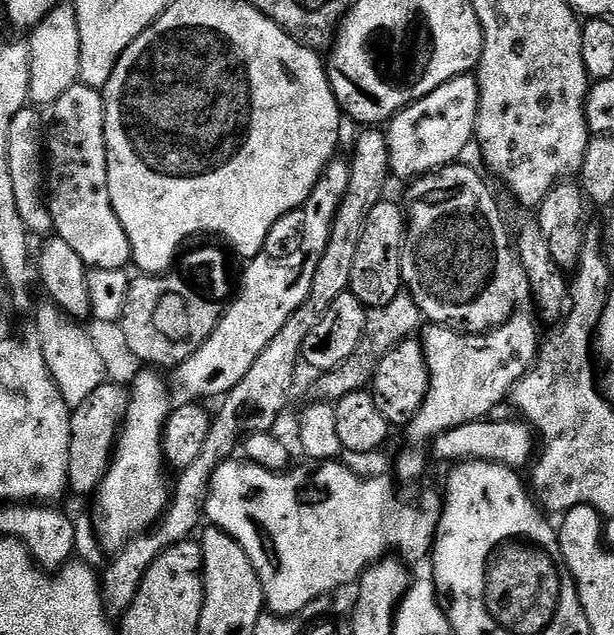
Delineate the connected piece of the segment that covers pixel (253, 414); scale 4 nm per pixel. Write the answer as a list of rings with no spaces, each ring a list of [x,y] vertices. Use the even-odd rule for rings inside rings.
[[[367,128],[355,142],[355,151],[349,157],[351,175],[349,188],[341,200],[335,213],[333,228],[329,236],[329,244],[325,244],[325,252],[321,256],[321,264],[317,264],[317,272],[313,272],[313,284],[306,300],[285,320],[281,332],[269,340],[265,352],[253,360],[253,368],[245,372],[245,376],[222,399],[223,411],[216,413],[211,419],[209,436],[205,436],[205,444],[201,446],[201,456],[189,464],[189,468],[178,471],[171,492],[171,503],[168,504],[163,517],[159,519],[153,532],[135,535],[118,551],[119,554],[101,574],[103,591],[103,607],[112,619],[122,619],[123,613],[133,604],[137,596],[137,588],[141,588],[141,580],[145,580],[145,572],[168,548],[178,542],[186,542],[192,537],[195,529],[200,529],[199,521],[205,518],[207,493],[211,487],[213,472],[222,462],[230,462],[236,457],[235,449],[248,435],[274,431],[275,421],[279,413],[287,406],[291,398],[291,389],[295,386],[295,369],[301,366],[303,345],[313,332],[313,328],[321,320],[323,313],[337,300],[337,296],[348,293],[353,276],[353,260],[357,260],[357,248],[361,244],[361,236],[365,232],[365,224],[369,220],[369,212],[377,203],[384,201],[383,185],[392,177],[389,160],[389,144],[387,135],[382,129]]]

